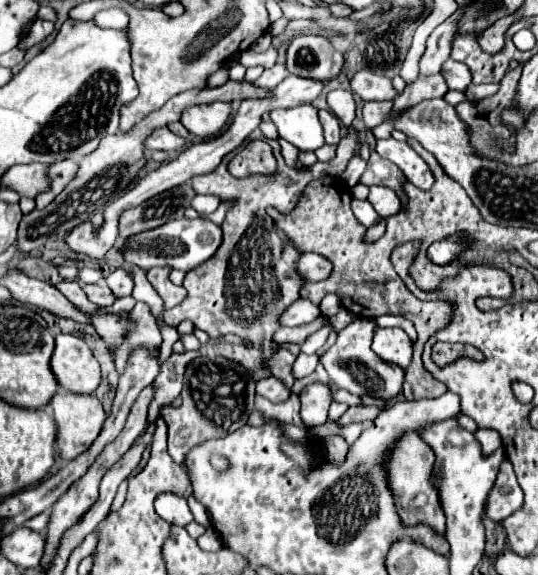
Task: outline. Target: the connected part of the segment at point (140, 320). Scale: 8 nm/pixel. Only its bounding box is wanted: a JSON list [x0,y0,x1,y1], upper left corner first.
[113,302,162,376]

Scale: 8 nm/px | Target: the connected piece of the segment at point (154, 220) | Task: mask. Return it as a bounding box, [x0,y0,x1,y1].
[118,186,194,240]

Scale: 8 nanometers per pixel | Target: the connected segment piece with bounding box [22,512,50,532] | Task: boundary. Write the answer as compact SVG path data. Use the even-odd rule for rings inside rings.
M44 512L44 514L40 514L40 516L34 516L34 518L26 520L22 526L24 526L24 528L30 528L30 530L40 532L40 530L44 530L44 528L46 528L48 518L50 518L50 512Z

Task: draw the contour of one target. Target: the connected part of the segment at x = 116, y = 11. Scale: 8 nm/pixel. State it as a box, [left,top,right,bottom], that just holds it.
[94,8,128,30]

